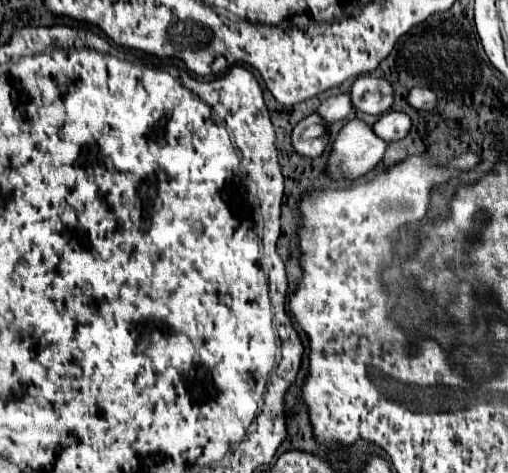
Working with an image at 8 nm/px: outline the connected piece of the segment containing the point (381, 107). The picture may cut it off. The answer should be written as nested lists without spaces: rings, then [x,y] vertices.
[[[370,74],[356,78],[350,90],[352,106],[364,114],[384,114],[394,100],[394,88],[386,78],[374,78]]]

